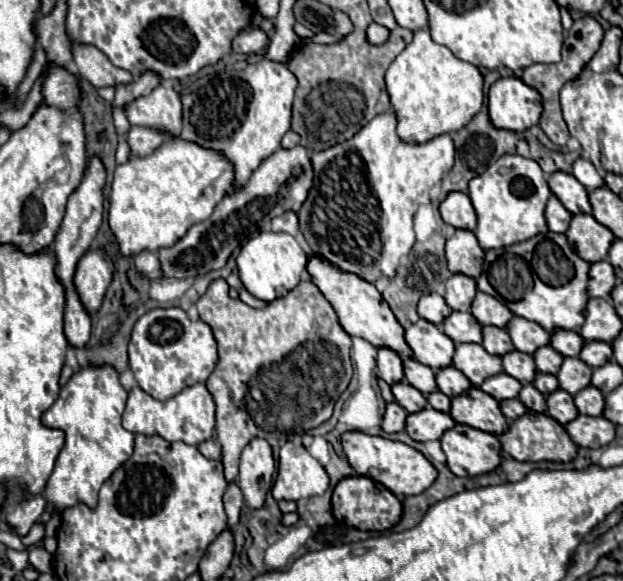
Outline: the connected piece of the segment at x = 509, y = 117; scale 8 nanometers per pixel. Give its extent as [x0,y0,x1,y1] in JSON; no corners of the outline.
[488,78,542,132]

